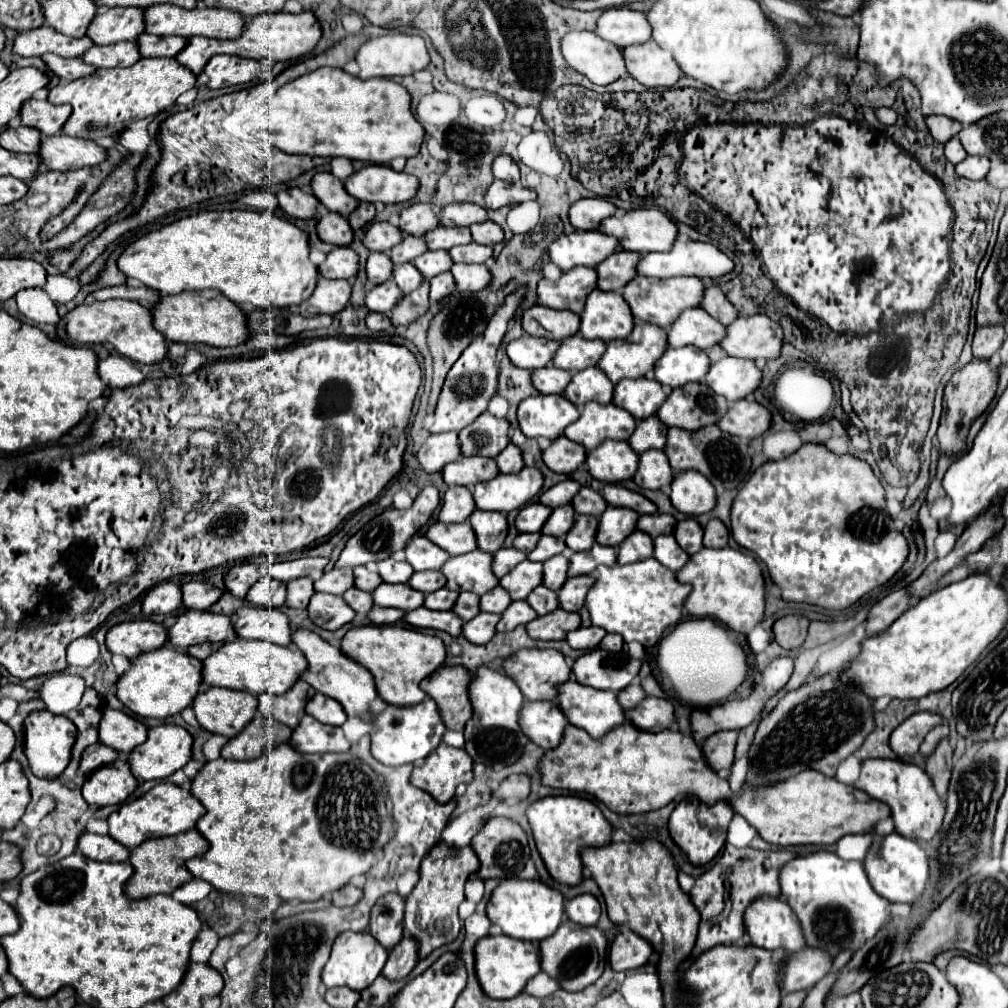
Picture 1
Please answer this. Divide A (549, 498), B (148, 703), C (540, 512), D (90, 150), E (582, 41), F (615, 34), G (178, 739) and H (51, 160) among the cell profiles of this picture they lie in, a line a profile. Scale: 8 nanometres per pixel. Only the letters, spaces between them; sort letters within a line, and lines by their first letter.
A
B
C
D H
E
F
G

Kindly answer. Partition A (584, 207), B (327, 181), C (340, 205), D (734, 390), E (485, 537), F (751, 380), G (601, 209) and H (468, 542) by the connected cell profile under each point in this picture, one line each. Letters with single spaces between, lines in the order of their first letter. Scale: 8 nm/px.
A G
B C
D F
E
H

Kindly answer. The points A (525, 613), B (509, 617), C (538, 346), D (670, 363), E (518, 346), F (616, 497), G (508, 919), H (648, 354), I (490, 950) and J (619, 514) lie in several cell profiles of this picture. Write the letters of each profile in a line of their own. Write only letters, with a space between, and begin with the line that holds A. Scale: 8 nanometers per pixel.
A B
C E
D
F
G
H
I
J

